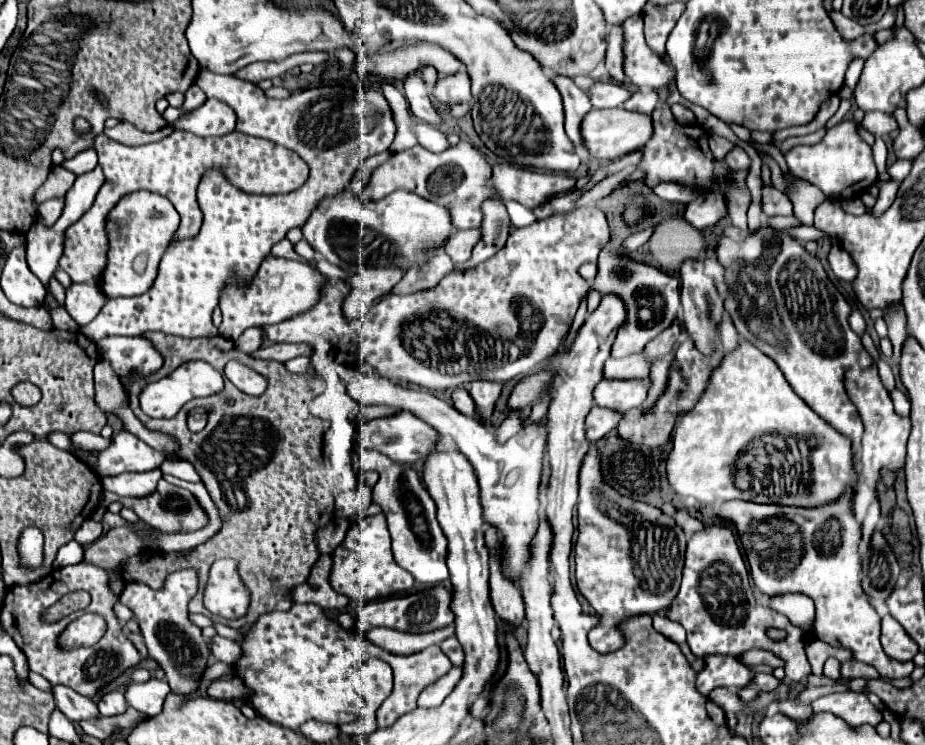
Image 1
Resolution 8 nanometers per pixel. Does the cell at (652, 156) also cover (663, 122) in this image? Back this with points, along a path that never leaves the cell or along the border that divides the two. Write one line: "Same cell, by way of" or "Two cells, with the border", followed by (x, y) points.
Same cell, by way of (660, 137)

